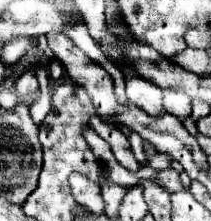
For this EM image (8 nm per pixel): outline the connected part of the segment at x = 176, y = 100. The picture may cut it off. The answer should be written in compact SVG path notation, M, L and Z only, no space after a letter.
M164 90L164 98L162 98L162 106L166 108L166 112L174 114L176 118L184 120L192 114L192 100L188 94L184 92L174 92L174 90Z

